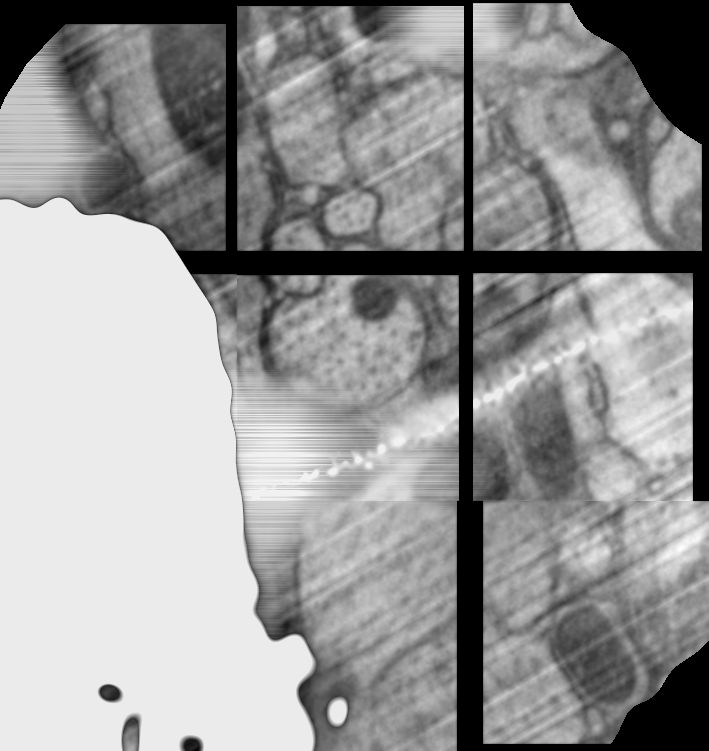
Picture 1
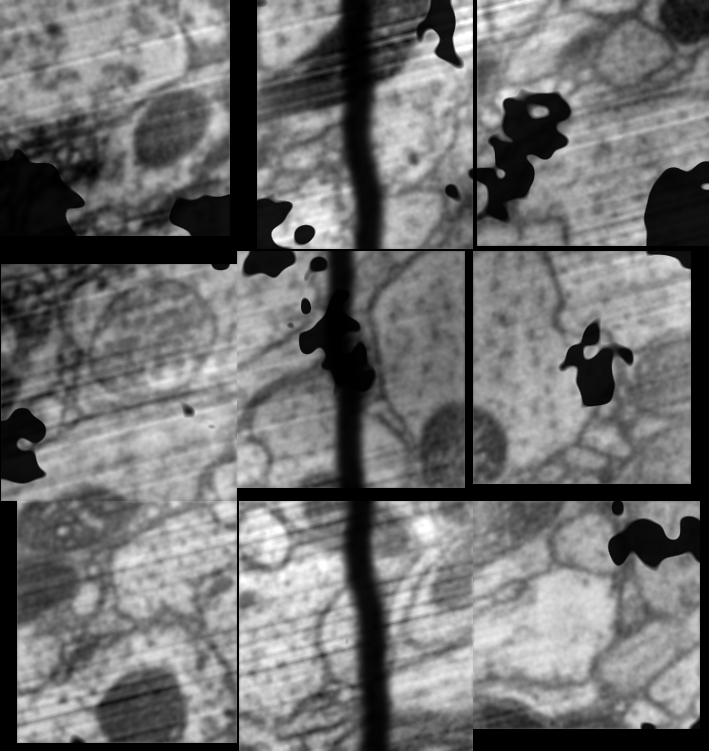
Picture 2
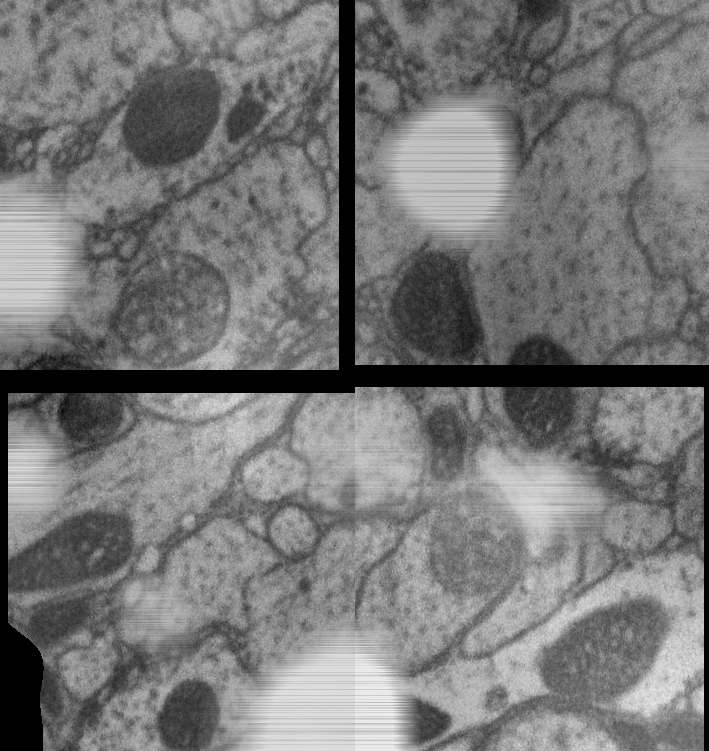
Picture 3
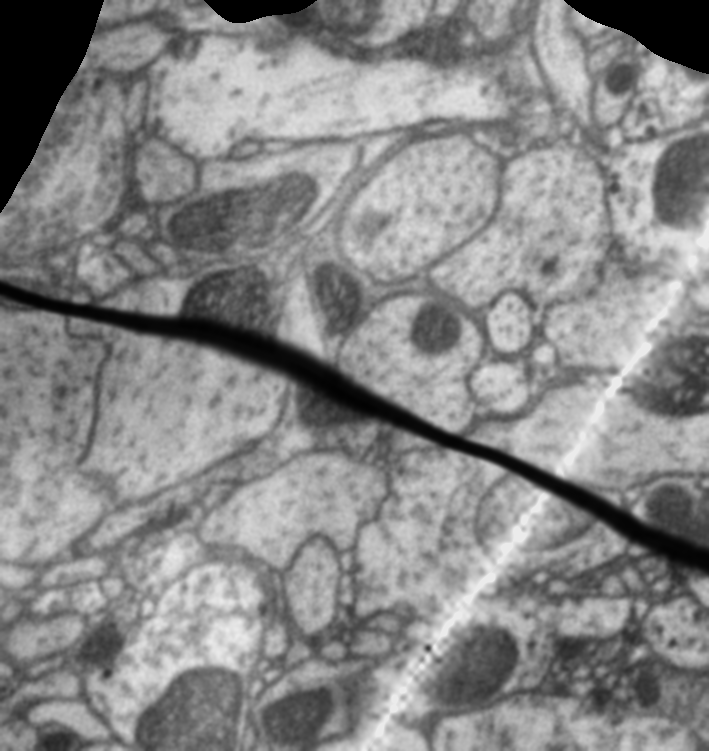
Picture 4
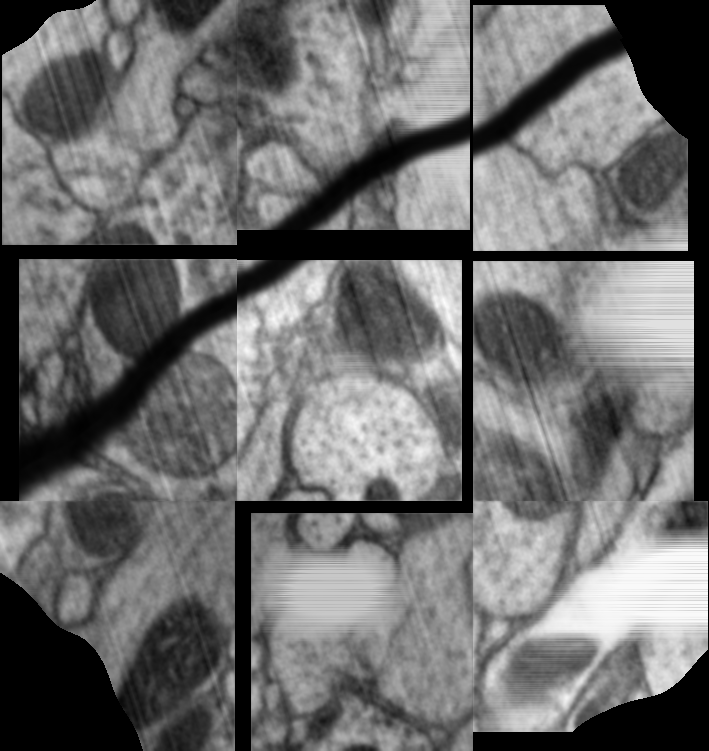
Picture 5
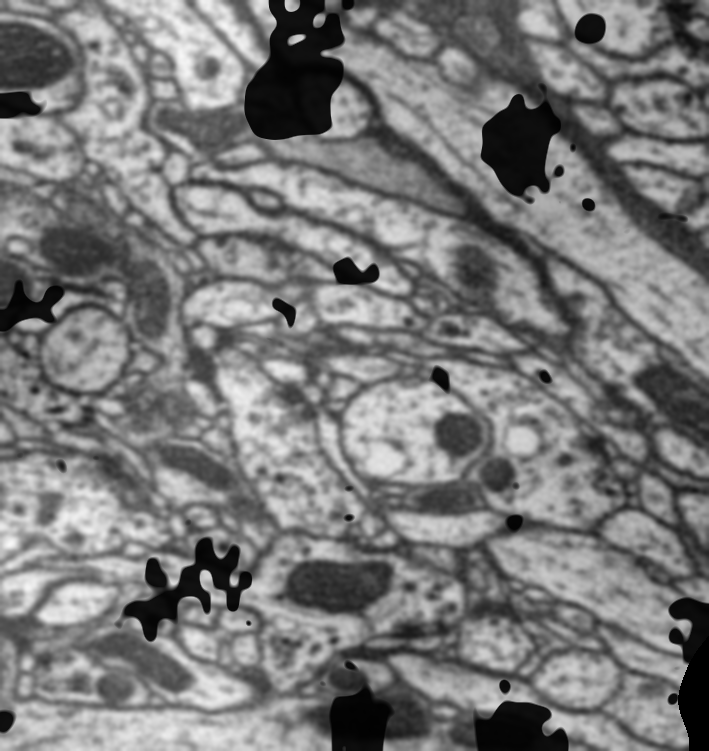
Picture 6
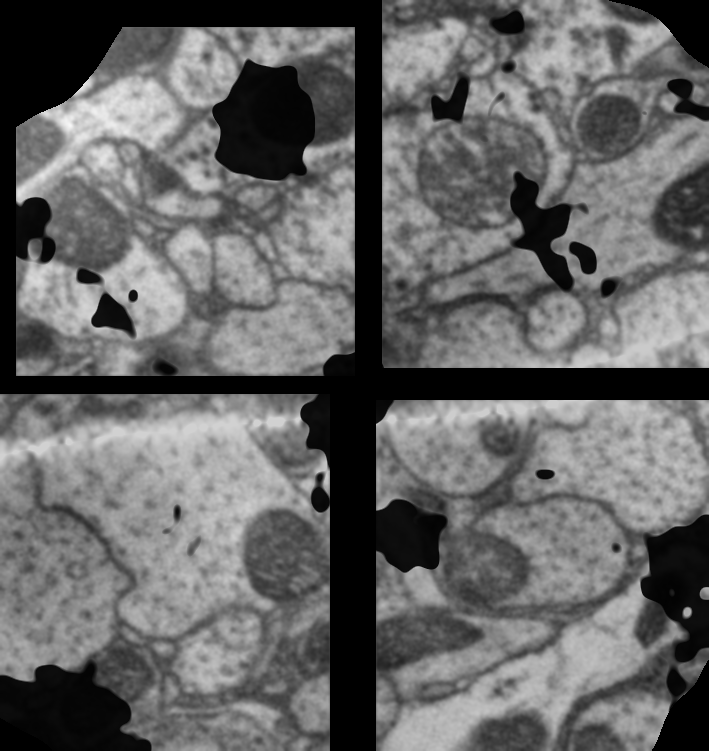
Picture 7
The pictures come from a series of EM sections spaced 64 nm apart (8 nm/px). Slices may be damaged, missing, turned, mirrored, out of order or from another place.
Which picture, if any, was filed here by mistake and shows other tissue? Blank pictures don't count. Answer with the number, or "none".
6

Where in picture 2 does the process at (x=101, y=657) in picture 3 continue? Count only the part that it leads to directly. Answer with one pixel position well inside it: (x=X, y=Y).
(x=23, y=664)

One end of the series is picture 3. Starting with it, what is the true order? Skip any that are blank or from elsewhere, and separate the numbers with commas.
3, 5, 7, 1, 4, 2

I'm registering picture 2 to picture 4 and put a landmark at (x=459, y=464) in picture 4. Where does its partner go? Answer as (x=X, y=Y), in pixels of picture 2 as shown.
(x=246, y=338)

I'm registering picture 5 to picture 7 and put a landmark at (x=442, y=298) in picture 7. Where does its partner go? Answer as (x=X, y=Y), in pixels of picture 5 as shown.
(x=289, y=398)

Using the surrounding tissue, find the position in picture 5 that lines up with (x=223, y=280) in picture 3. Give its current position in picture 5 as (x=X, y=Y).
(x=219, y=364)

